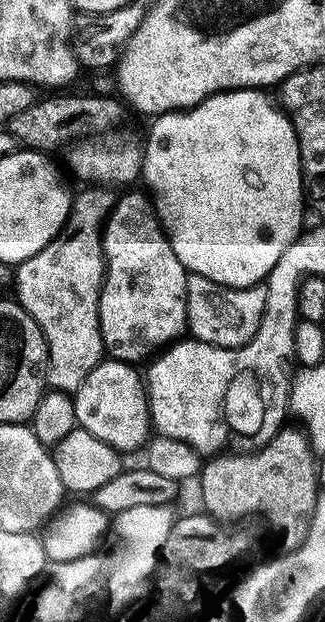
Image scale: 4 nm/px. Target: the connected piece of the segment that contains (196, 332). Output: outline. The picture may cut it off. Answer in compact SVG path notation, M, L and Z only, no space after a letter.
M191 275L186 285L186 327L195 340L217 348L242 348L262 325L266 288L221 288L202 276Z

